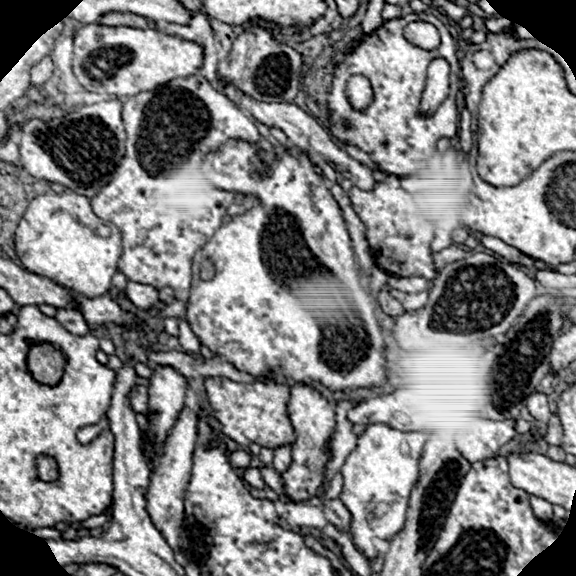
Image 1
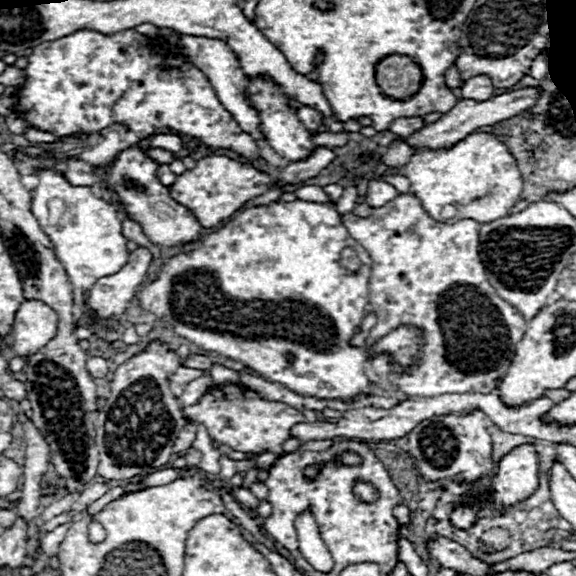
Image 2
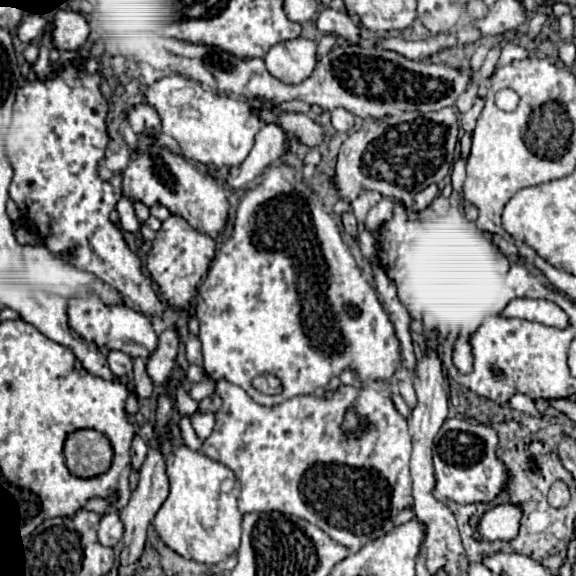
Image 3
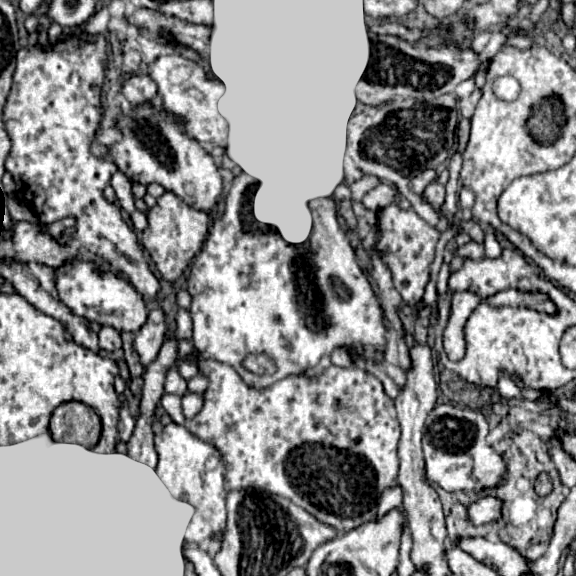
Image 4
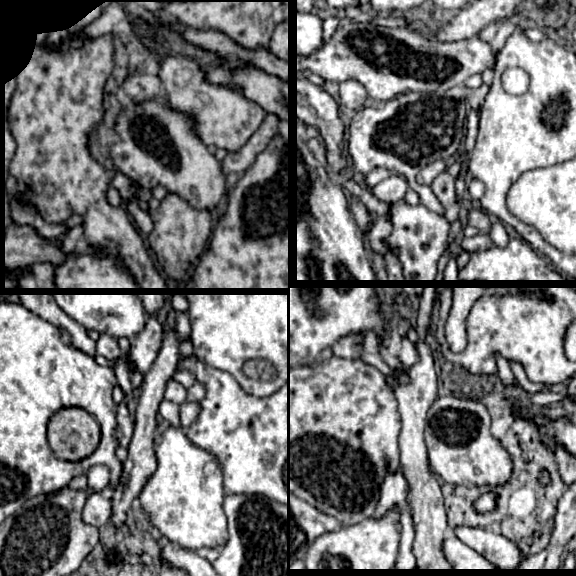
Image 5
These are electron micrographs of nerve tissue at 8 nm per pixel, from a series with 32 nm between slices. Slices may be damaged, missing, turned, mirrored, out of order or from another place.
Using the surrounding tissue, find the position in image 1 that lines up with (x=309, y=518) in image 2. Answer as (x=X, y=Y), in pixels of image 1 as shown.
(x=418, y=111)

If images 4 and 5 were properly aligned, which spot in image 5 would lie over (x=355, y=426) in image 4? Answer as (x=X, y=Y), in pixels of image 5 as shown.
(x=356, y=418)

